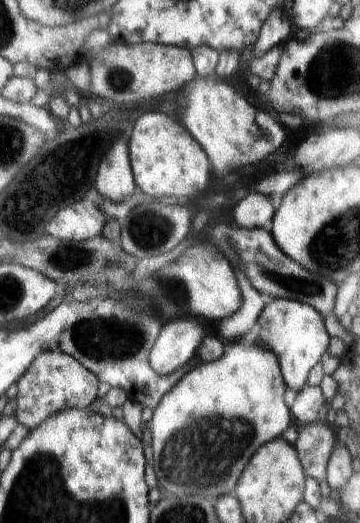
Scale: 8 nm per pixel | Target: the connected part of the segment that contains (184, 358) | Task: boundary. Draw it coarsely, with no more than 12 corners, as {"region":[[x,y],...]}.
{"region":[[198,318],[168,322],[152,347],[151,366],[172,374],[207,336]]}

